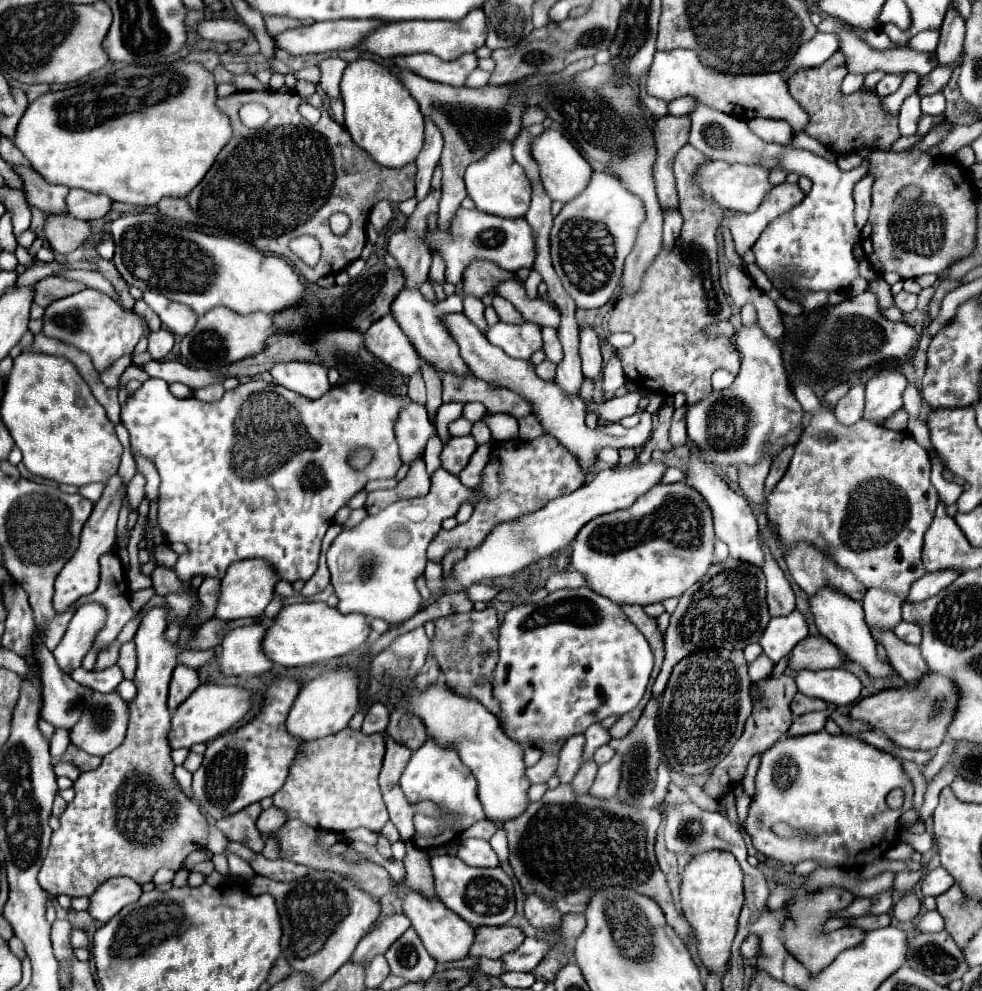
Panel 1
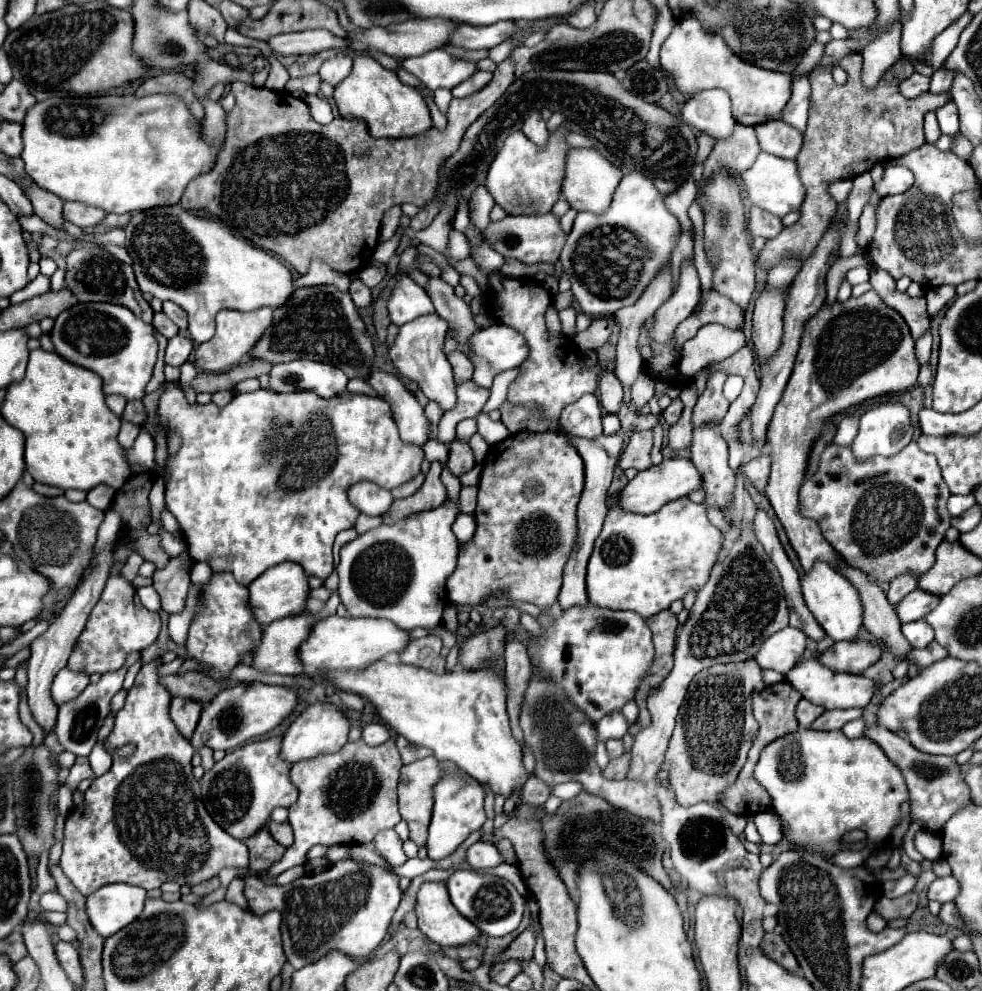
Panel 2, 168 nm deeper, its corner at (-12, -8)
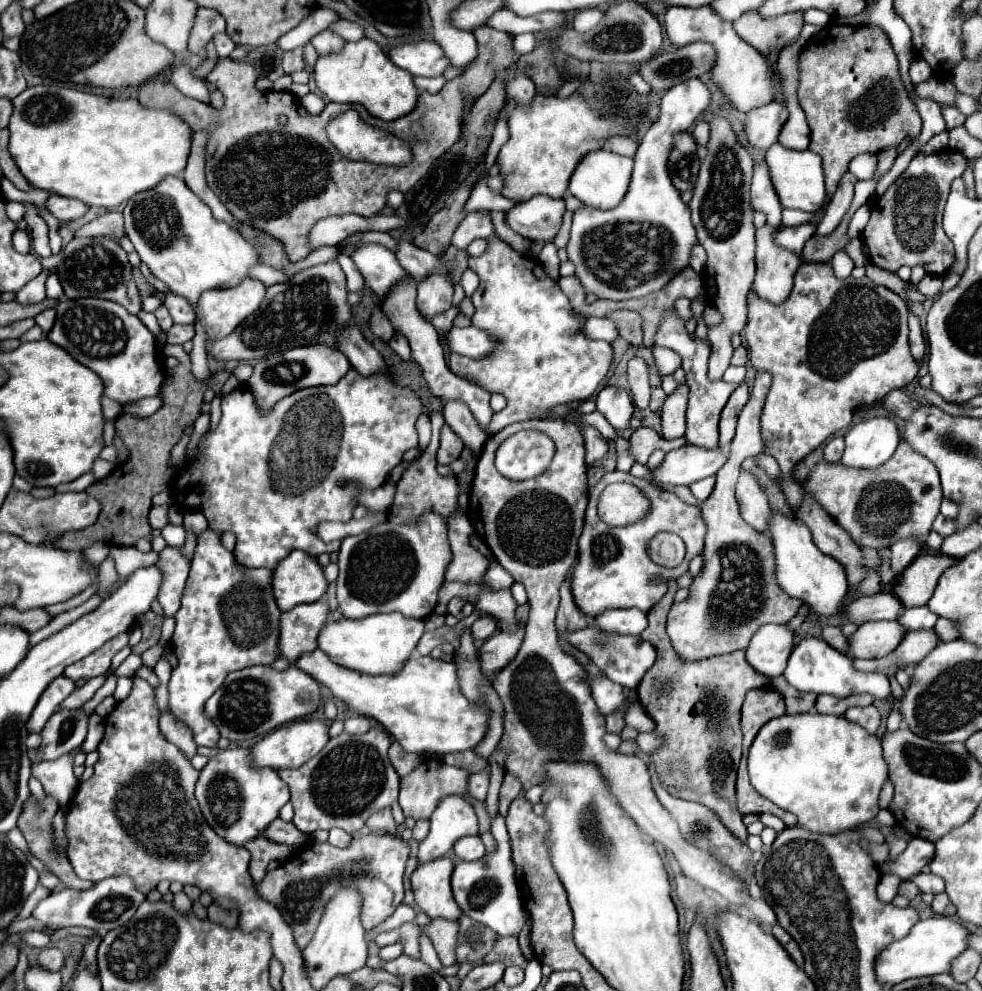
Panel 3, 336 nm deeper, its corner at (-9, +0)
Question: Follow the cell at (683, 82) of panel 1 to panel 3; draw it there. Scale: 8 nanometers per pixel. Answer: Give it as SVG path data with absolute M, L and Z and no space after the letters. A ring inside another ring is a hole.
M670 6L664 16L666 36L674 46L686 46L690 42L710 42L716 48L718 60L712 68L712 80L720 86L720 90L732 100L734 108L740 112L750 112L758 106L772 102L772 78L768 70L766 58L746 44L740 36L736 36L730 22L724 22L710 6L700 8L684 8L684 6Z

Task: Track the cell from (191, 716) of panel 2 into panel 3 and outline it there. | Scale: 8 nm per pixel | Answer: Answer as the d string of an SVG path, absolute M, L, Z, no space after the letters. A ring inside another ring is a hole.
M170 712L160 714L160 732L164 734L164 738L172 744L176 744L176 748L180 748L180 752L190 760L196 754L196 744L192 740L192 732L186 724L182 724L180 720L176 720Z

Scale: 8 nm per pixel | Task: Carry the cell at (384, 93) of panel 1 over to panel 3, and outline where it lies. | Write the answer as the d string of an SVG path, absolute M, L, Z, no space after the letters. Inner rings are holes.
M370 38L346 42L342 52L318 56L312 74L318 90L328 96L330 102L362 104L380 120L396 120L406 112L412 112L418 100L418 90L412 82L412 76L406 70L396 68L382 48Z

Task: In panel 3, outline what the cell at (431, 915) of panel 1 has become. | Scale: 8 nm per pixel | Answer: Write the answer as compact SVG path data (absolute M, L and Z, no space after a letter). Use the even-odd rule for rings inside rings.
M438 858L426 864L418 864L412 872L412 892L416 896L418 906L430 918L458 920L462 916L458 904L452 898L452 868L454 864L450 858Z

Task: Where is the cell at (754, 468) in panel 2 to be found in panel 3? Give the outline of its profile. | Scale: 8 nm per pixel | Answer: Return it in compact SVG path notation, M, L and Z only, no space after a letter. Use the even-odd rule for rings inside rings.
M764 454L764 456L758 456L756 460L758 460L758 466L760 466L766 474L770 474L772 478L778 478L778 476L780 476L780 468L778 468L778 464L776 464L770 456Z

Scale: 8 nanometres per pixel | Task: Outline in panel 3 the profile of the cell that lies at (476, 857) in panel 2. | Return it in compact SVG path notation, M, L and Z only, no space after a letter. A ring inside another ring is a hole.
M478 834L466 836L454 844L454 854L458 860L480 860L484 856L484 852L486 852L486 848Z

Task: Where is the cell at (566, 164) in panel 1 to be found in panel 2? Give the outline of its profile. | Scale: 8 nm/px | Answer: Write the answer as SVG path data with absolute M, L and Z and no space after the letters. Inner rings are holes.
M571 148L567 152L567 160L565 160L565 178L563 178L561 194L569 202L569 206L575 208L577 212L587 210L587 212L603 214L609 208L609 204L611 204L613 192L615 192L621 176L623 176L621 170L615 168L597 150L591 150L591 148Z

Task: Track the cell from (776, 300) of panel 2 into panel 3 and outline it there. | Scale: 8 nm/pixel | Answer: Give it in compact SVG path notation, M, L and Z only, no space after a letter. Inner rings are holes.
M764 224L762 228L756 230L756 280L754 280L754 290L758 296L780 304L786 300L786 296L792 290L792 282L794 282L794 274L800 266L800 256L796 252L790 252L778 244L774 244L774 236L778 234L778 226L770 226Z

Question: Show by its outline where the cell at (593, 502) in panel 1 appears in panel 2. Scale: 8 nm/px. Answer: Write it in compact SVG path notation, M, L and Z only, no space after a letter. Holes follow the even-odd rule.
M669 458L663 460L659 466L651 466L649 470L639 472L633 480L629 480L627 486L619 492L619 498L615 498L613 502L607 500L607 508L617 508L633 514L653 514L663 504L687 496L695 488L701 488L701 474L693 466L693 462L687 458Z

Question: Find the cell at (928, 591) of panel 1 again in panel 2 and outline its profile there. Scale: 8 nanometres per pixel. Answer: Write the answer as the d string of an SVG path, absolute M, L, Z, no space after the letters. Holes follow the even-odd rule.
M915 588L909 596L905 596L899 604L897 604L897 616L899 620L905 622L915 622L925 618L933 608L937 608L937 604L941 602L941 596L937 594L929 594L921 588Z

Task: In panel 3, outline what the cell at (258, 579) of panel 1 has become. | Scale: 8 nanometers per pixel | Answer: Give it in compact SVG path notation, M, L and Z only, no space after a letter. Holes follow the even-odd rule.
M302 550L290 552L274 570L274 598L278 608L292 610L298 604L310 604L326 594L328 580L316 558Z

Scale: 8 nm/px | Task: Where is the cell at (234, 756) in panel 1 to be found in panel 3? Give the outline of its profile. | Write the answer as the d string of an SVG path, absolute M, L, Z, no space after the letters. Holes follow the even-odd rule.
M226 748L210 758L196 782L196 800L206 822L220 838L234 846L244 846L248 840L258 838L258 834L262 834L268 824L278 818L280 808L290 800L288 786L274 770L254 770L256 768L250 766L248 748Z

